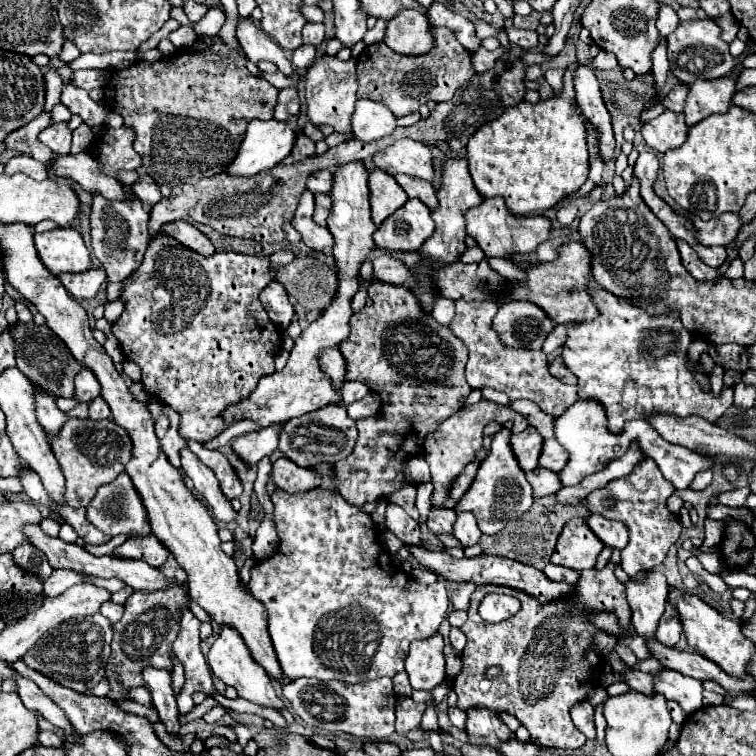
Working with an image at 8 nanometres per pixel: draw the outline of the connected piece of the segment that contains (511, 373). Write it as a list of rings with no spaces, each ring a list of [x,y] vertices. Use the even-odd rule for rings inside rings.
[[[456,301],[456,315],[450,321],[450,331],[468,347],[466,363],[466,381],[472,389],[492,387],[506,393],[510,399],[530,399],[544,413],[562,415],[568,405],[578,399],[578,387],[566,385],[560,379],[552,377],[548,371],[548,355],[532,349],[514,349],[506,347],[498,333],[492,329],[492,319],[498,311],[496,303],[488,301]]]

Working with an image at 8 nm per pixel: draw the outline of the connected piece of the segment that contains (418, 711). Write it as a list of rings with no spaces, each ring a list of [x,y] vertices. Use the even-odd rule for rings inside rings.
[[[402,697],[398,701],[398,711],[396,711],[396,733],[404,737],[406,733],[420,729],[424,709],[426,705],[416,705],[410,697]]]

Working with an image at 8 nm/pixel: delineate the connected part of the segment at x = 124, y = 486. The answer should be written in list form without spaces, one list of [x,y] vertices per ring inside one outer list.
[[[122,473],[118,479],[114,479],[112,483],[106,483],[98,489],[96,497],[90,501],[90,505],[86,507],[86,517],[92,525],[96,525],[102,533],[114,537],[120,533],[126,535],[146,535],[150,533],[150,525],[146,523],[146,511],[142,507],[142,501],[130,481],[130,477],[126,473]]]

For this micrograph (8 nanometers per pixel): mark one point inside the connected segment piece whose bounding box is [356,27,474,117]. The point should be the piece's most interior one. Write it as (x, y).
(402, 83)

